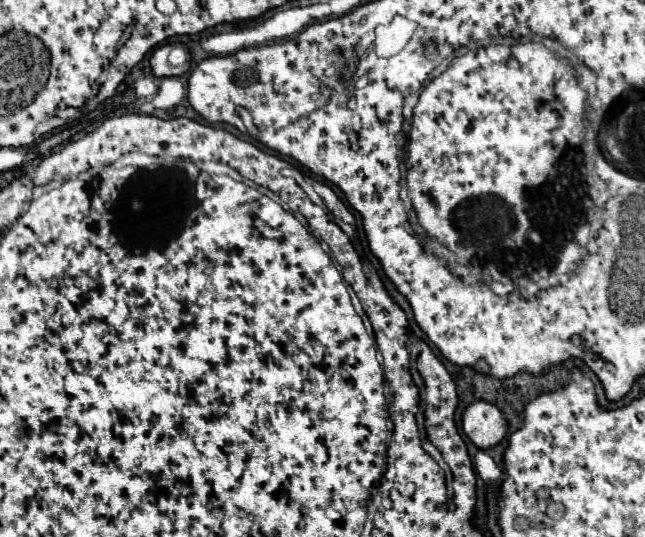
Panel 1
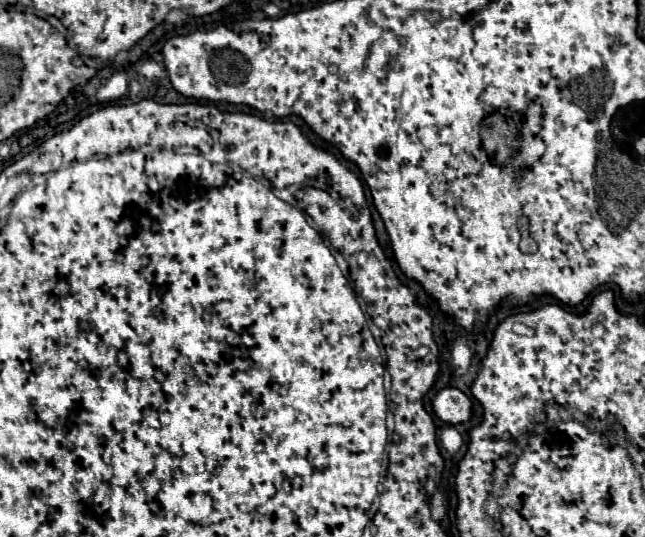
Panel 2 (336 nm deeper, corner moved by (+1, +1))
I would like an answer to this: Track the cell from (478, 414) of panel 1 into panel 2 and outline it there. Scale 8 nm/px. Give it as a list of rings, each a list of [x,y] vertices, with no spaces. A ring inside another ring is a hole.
[[[458,388],[440,390],[432,400],[432,408],[442,422],[452,424],[452,426],[468,422],[474,412],[470,398]]]

